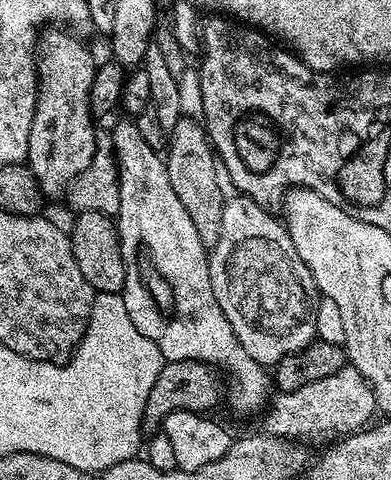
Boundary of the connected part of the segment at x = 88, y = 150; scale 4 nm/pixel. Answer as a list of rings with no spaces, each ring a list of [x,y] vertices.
[[[62,28],[45,29],[40,36],[36,50],[38,63],[38,99],[32,116],[32,128],[28,132],[28,156],[26,162],[36,176],[43,195],[47,199],[65,195],[66,187],[88,168],[94,155],[95,127],[90,127],[90,89],[94,79],[96,61],[90,55],[88,47],[84,46],[73,33]]]

